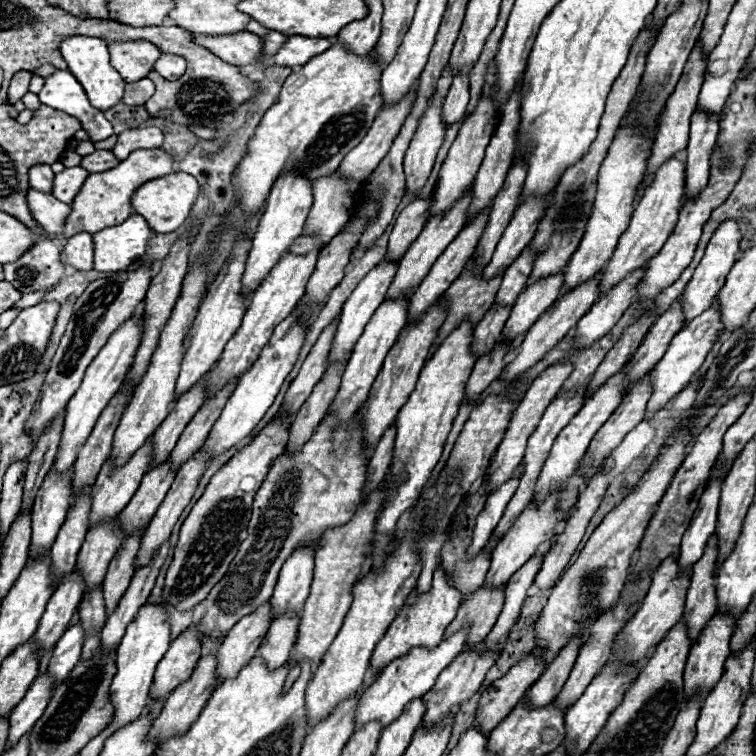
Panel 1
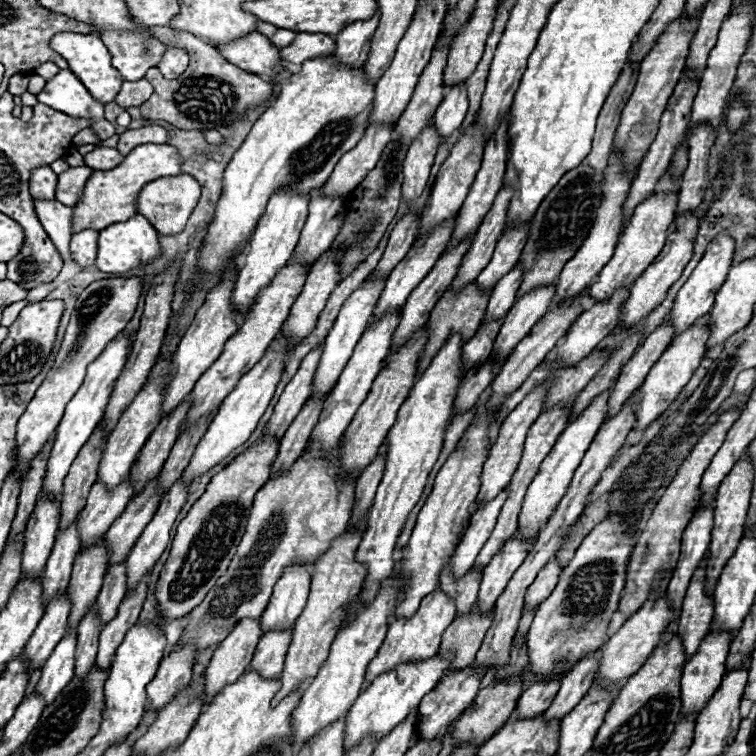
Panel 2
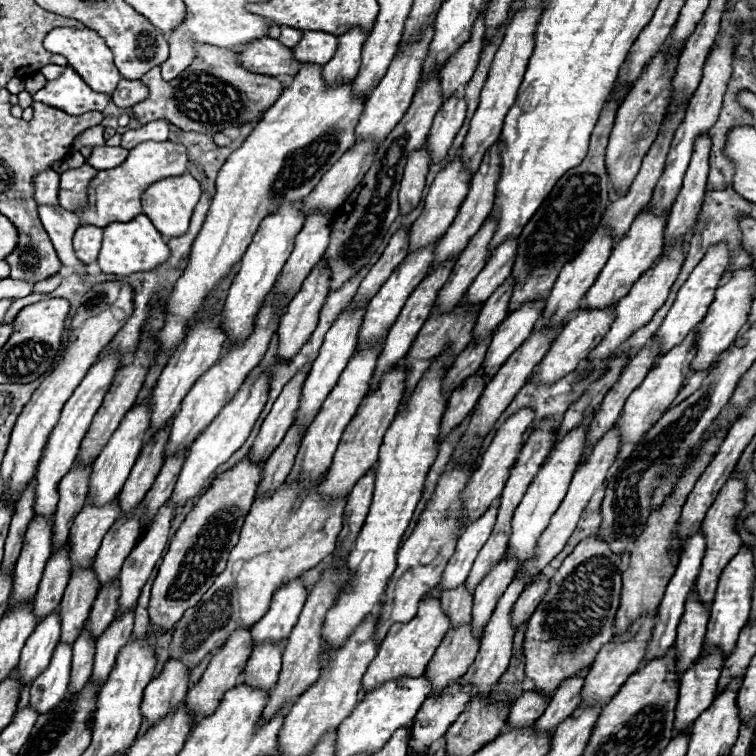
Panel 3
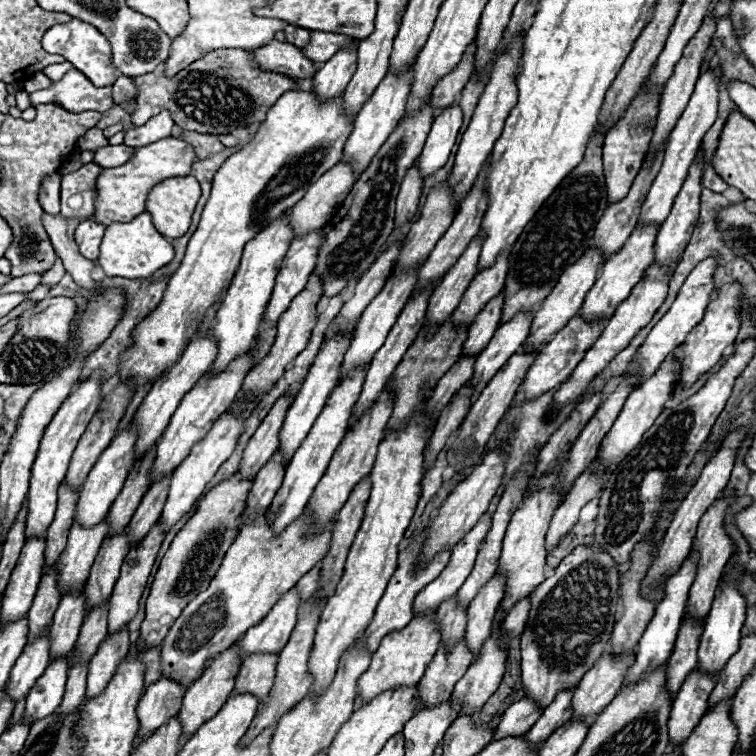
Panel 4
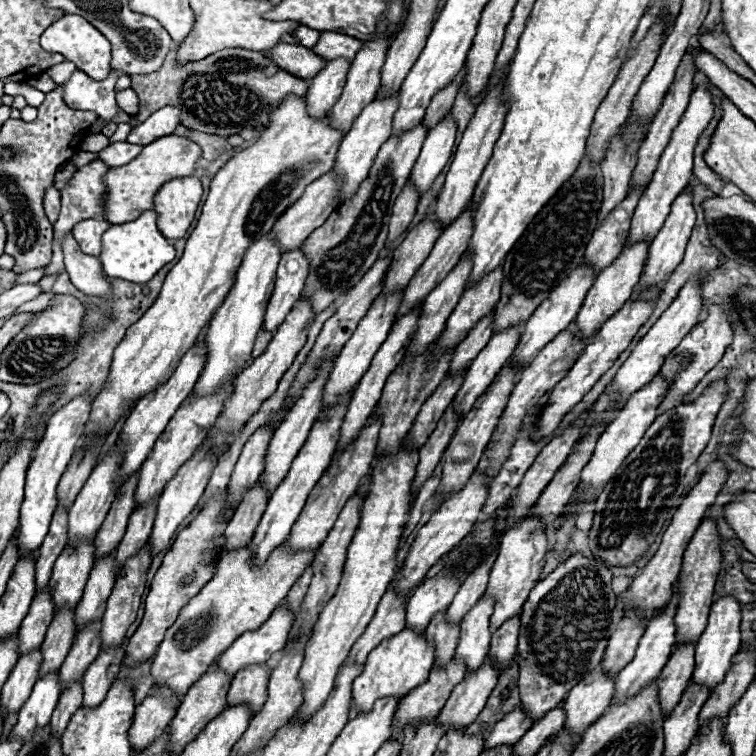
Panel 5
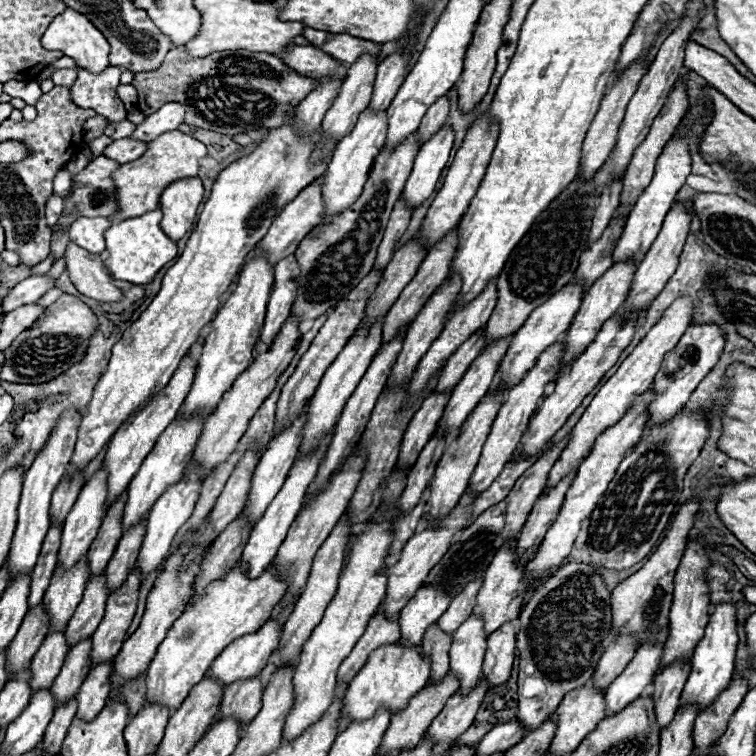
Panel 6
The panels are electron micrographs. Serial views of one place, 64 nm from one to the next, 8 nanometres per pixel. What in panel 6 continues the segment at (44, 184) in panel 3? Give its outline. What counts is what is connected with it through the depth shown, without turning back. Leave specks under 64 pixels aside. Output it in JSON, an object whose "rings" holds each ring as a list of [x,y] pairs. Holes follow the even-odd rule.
{"rings":[[[52,194],[48,198],[48,202],[46,202],[46,220],[48,220],[48,224],[54,226],[60,214],[62,214],[62,198],[56,196],[56,194]]]}

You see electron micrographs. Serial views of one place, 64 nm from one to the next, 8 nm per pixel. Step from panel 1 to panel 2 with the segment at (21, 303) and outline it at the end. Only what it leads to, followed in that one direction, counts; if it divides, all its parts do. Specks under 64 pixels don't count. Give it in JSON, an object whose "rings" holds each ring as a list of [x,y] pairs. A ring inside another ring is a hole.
{"rings":[[[50,282],[50,284],[42,284],[42,286],[38,286],[38,288],[34,288],[34,290],[28,290],[28,296],[26,296],[26,300],[28,300],[28,304],[32,304],[32,302],[40,302],[40,300],[44,300],[52,290],[56,288],[56,282]]]}

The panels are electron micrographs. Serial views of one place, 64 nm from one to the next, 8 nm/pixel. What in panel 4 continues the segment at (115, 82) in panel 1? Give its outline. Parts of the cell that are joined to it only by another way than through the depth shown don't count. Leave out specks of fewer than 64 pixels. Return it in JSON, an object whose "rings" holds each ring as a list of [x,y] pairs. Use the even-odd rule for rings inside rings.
{"rings":[[[72,18],[72,22],[68,24],[56,24],[52,26],[44,38],[42,38],[42,46],[46,52],[50,54],[60,54],[64,56],[68,62],[72,62],[72,66],[76,70],[80,70],[94,86],[112,86],[116,82],[116,66],[112,64],[112,50],[110,44],[106,42],[106,38],[94,30],[94,26]]]}

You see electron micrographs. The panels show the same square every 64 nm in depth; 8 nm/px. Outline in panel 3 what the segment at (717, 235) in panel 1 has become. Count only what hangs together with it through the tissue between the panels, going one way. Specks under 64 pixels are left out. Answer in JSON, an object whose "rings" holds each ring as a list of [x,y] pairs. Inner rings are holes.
{"rings":[[[718,242],[718,244],[710,246],[706,256],[700,260],[700,264],[692,270],[692,274],[688,276],[684,286],[678,290],[674,306],[670,308],[662,326],[658,328],[656,336],[662,340],[662,352],[660,354],[670,350],[670,346],[682,342],[682,338],[690,332],[690,328],[694,328],[706,316],[708,306],[714,300],[714,292],[720,286],[720,280],[722,280],[722,274],[726,272],[726,268],[728,268],[728,242]]]}

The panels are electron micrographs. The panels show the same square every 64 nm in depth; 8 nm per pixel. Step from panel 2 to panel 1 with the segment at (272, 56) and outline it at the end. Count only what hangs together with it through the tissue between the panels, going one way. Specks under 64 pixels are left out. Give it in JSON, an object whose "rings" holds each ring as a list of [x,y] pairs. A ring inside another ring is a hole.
{"rings":[[[238,32],[238,34],[218,34],[218,36],[208,36],[208,34],[192,34],[190,40],[194,44],[200,44],[202,48],[208,48],[212,54],[218,54],[228,64],[234,66],[246,66],[246,64],[258,64],[262,66],[260,60],[260,36],[252,32]]]}

